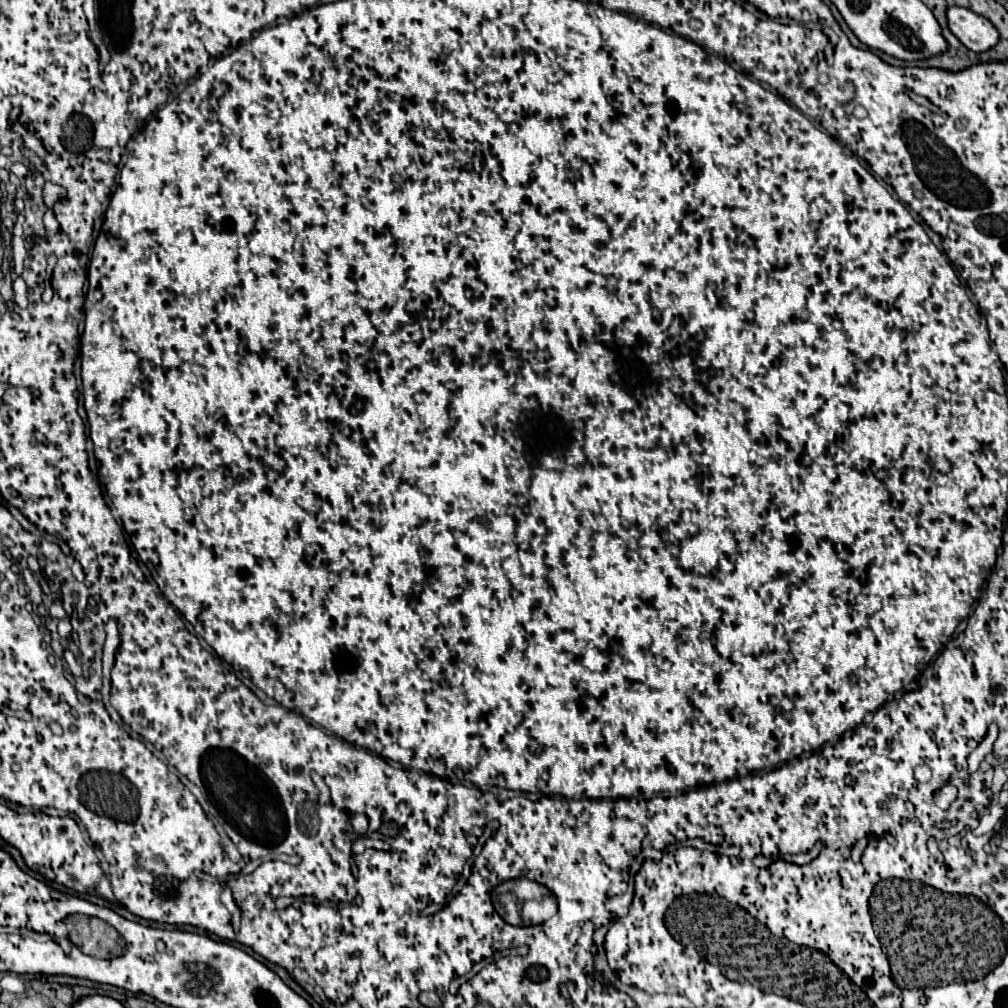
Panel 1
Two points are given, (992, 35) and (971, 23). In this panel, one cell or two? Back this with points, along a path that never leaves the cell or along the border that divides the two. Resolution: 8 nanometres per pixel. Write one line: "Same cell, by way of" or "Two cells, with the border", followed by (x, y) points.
Same cell, by way of (982, 30)

